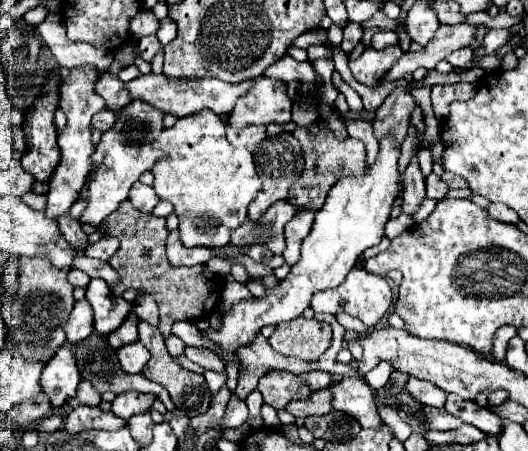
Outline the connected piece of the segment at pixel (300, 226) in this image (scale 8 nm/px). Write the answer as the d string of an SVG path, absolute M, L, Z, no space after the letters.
M300 211L300 215L296 215L288 227L284 229L286 235L286 253L282 253L286 265L294 265L300 259L300 243L302 239L308 235L312 221L314 221L314 211Z

